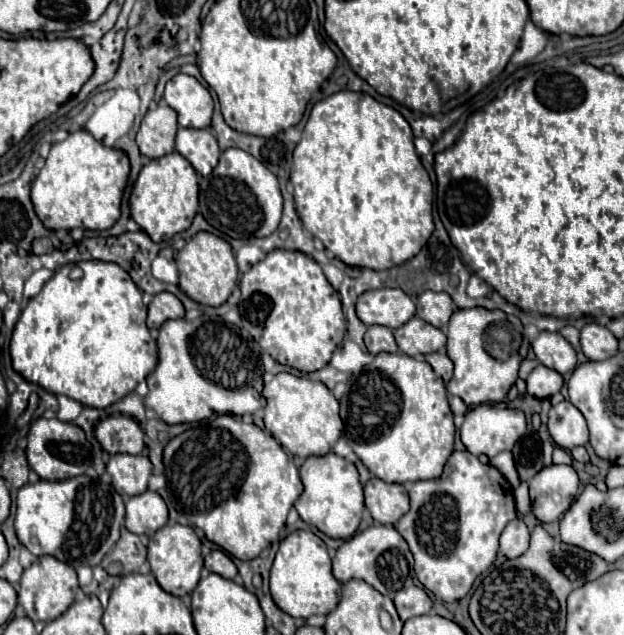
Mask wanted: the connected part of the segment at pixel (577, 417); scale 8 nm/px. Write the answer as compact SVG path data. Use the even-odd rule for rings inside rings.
M563 400L549 410L547 428L555 444L565 450L571 450L575 446L583 446L589 442L587 422L583 414L569 400Z

